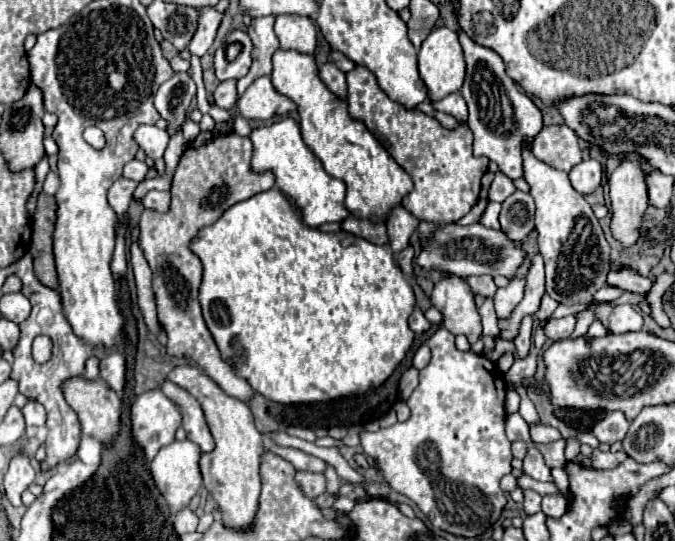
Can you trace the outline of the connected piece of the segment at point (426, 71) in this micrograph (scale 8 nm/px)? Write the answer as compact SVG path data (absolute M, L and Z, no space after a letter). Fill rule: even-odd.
M446 26L434 28L428 34L428 38L422 42L422 48L418 52L418 68L420 68L420 78L428 86L430 100L442 100L448 94L458 92L462 88L466 74L466 64L464 64L462 46L458 42L458 34Z

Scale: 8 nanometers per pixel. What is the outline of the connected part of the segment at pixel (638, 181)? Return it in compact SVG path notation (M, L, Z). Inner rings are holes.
M638 158L622 160L610 174L610 202L612 202L612 234L624 246L638 240L642 214L648 208L646 172Z

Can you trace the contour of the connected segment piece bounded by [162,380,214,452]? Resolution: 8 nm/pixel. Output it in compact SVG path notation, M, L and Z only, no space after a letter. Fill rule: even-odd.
M170 380L162 382L162 390L168 398L172 398L180 406L180 410L184 414L182 428L186 430L188 438L192 442L196 442L202 452L212 452L214 450L214 438L208 430L208 424L204 420L204 412L200 408L198 400L194 396L190 396L184 388L180 388L178 384L174 384Z

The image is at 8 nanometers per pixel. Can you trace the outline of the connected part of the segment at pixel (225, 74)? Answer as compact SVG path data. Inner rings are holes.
M242 30L230 32L226 38L226 44L216 50L216 58L214 58L216 78L218 80L230 80L230 78L238 80L238 78L246 76L246 72L250 70L250 64L252 64L252 50L254 50L254 44L246 32L242 32ZM234 42L238 42L242 46L242 52L234 60L228 60L226 46L234 44Z

